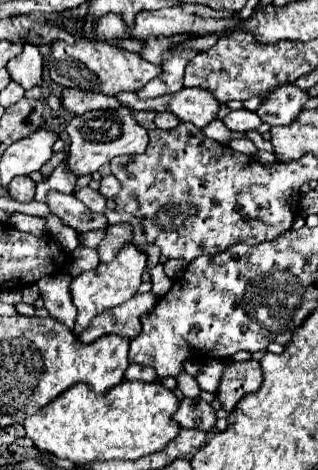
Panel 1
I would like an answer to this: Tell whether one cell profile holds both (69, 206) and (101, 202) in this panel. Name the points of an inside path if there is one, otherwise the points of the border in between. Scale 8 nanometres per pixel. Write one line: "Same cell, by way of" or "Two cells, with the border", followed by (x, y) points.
Two cells, with the border (74, 194), (74, 196), (77, 199), (79, 199), (79, 201), (82, 201), (89, 209), (91, 209), (92, 212), (103, 214)

